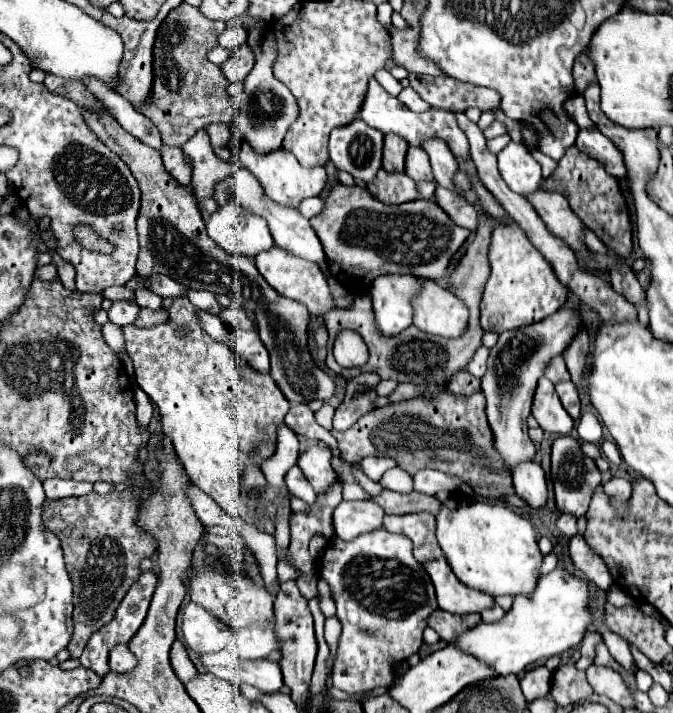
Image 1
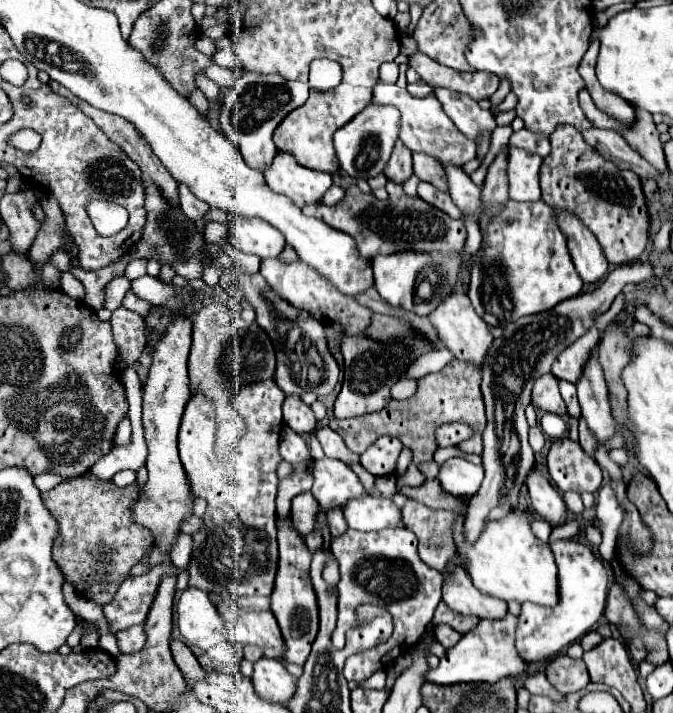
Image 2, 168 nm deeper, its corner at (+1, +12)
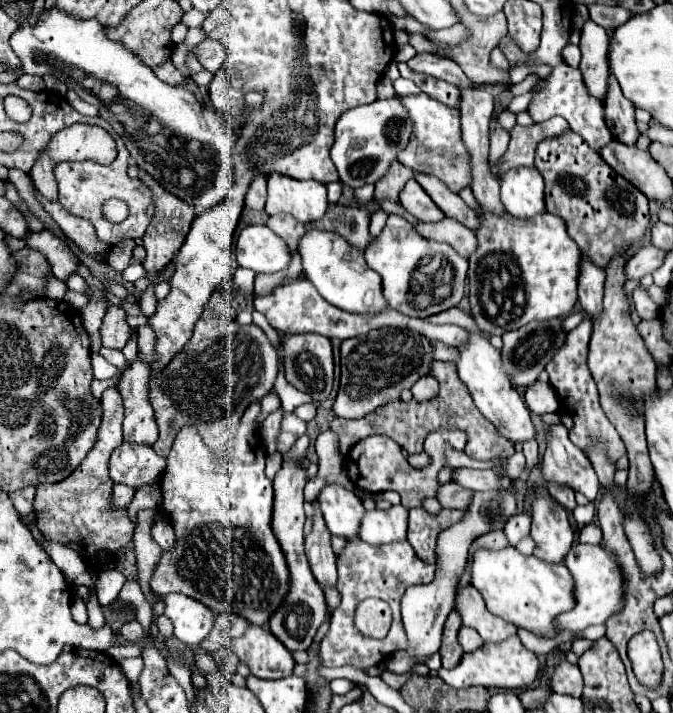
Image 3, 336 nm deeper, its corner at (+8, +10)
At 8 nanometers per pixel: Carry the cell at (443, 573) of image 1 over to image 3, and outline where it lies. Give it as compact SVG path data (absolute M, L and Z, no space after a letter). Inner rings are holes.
M471 584L463 586L457 592L455 610L461 616L463 624L475 628L479 632L479 636L487 642L499 642L499 640L505 640L517 632L515 624L491 614L485 608L481 594Z

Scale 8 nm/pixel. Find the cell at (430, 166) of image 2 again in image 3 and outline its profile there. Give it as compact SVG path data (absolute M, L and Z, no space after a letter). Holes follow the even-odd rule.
M415 172L415 180L423 186L423 190L431 196L431 200L445 212L445 216L449 218L457 218L457 222L469 226L471 230L477 228L477 216L475 210L471 210L459 194L455 194L453 190L449 190L445 186L445 182L441 182L439 178Z

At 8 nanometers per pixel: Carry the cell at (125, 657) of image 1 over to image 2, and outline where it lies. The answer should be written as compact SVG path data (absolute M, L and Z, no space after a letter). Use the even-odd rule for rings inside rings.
M132 626L128 630L120 630L116 636L118 636L120 650L126 652L126 654L134 654L134 652L142 650L144 644L146 644L144 626Z

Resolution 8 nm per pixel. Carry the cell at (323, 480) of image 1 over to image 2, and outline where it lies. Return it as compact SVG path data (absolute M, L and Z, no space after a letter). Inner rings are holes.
M332 458L314 460L312 474L314 474L312 494L322 510L332 508L342 510L344 504L348 504L350 500L364 496L364 486L360 484L358 476L340 460Z

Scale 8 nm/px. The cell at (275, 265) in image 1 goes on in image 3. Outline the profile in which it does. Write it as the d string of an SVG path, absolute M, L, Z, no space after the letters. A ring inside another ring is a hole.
M307 278L291 280L283 286L273 288L265 296L255 296L255 308L259 312L263 312L267 322L279 332L297 332L297 334L315 332L315 334L323 334L327 338L339 338L339 340L365 336L373 328L383 328L383 326L399 328L401 318L405 316L393 308L387 308L387 310L375 312L375 314L351 314L351 312L339 310L333 304L329 304L325 298L321 298L317 288Z

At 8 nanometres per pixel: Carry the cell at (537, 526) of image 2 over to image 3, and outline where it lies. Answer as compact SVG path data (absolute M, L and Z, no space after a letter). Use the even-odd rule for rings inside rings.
M525 512L509 518L509 522L505 524L505 536L507 536L509 544L517 546L517 542L521 542L525 536L529 536L529 526L531 526L531 518Z

